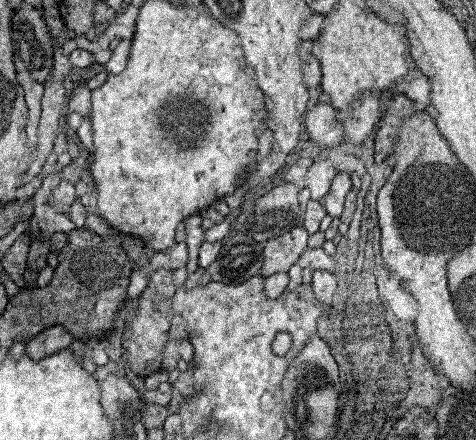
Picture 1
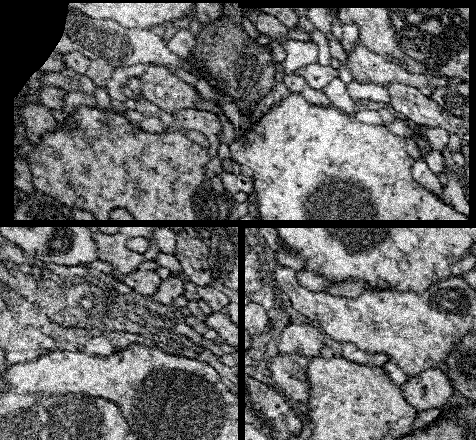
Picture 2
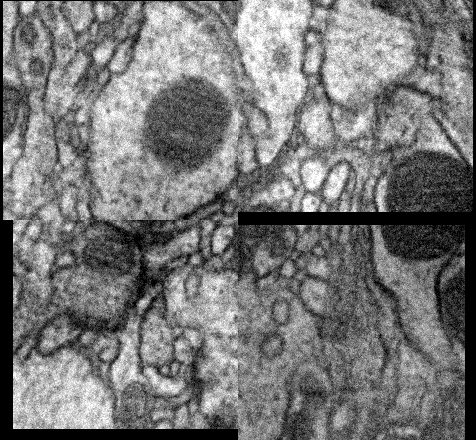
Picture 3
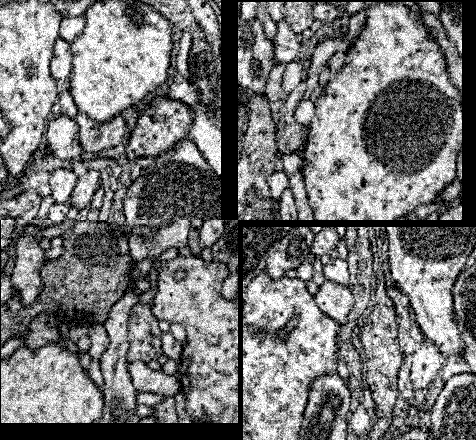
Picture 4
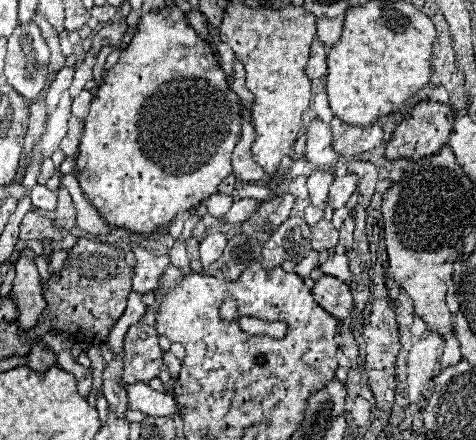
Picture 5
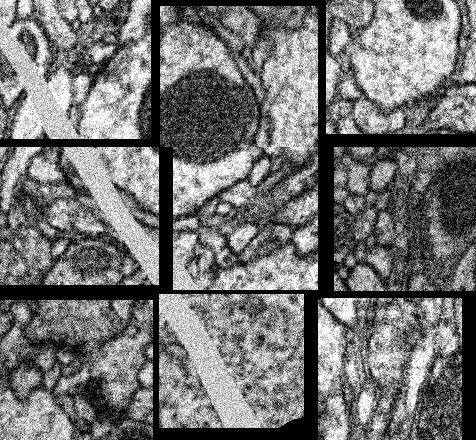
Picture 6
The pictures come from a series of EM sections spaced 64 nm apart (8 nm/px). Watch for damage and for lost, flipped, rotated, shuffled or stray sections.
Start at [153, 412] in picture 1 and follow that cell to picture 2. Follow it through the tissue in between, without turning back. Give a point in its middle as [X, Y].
[99, 71]

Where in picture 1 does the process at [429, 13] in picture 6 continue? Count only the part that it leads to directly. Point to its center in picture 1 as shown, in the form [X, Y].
[358, 52]

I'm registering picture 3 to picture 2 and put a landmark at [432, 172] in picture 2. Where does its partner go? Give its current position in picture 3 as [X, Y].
[115, 54]

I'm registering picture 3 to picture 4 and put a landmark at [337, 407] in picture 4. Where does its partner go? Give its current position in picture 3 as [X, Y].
[322, 404]

